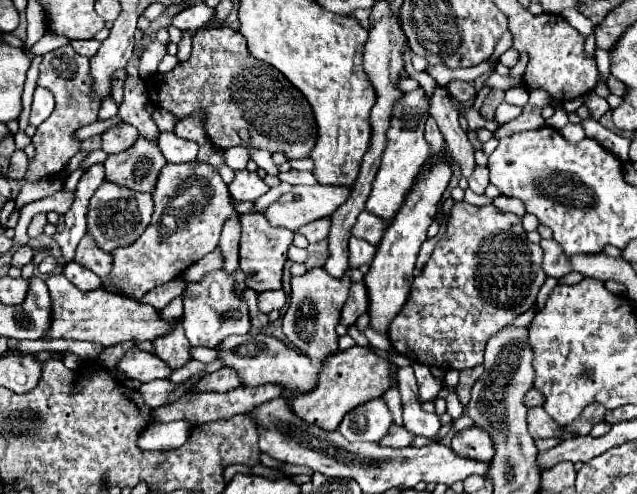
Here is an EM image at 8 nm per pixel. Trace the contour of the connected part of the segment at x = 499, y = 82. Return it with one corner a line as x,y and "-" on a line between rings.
492,74
488,80
486,80
486,86
494,86
494,88
500,88
500,90
510,90
510,88
516,88
516,86
524,86
522,78
514,78
514,76
498,76
498,74

